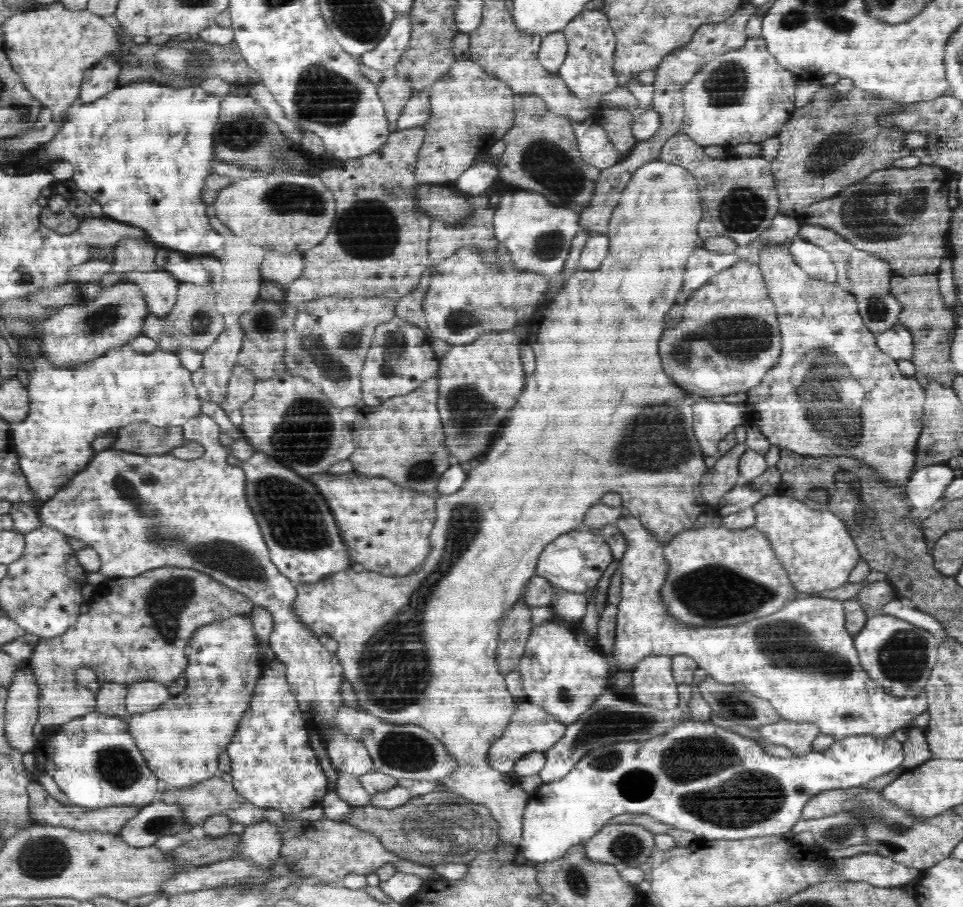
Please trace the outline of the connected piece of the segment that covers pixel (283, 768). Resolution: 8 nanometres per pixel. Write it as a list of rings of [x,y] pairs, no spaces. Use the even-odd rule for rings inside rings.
[[[278,660],[270,661],[256,682],[244,718],[226,746],[236,792],[257,807],[284,813],[320,806],[328,792],[327,776],[310,745],[306,724],[308,722],[290,690],[284,665]]]

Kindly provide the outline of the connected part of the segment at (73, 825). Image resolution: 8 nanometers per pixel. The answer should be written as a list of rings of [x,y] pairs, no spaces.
[[[33,778],[30,784],[28,784],[29,796],[29,812],[34,817],[35,822],[42,823],[44,825],[52,826],[65,826],[77,831],[100,831],[107,833],[119,834],[120,830],[126,826],[126,822],[131,818],[134,818],[140,807],[134,806],[114,806],[99,809],[89,809],[86,807],[77,807],[74,804],[60,804],[56,801],[48,792],[42,787],[42,785]]]

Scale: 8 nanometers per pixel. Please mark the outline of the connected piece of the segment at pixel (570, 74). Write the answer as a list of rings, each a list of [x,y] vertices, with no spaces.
[[[603,8],[585,9],[564,28],[563,34],[567,39],[567,55],[557,74],[566,83],[572,96],[601,100],[608,92],[618,88],[612,68],[617,39]]]

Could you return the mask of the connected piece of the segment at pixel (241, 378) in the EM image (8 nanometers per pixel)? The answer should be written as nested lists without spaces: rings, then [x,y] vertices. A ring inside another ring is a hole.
[[[236,361],[232,369],[232,378],[228,382],[228,394],[221,404],[223,411],[236,426],[242,422],[241,408],[247,400],[252,398],[254,385],[257,382],[257,378],[249,372],[248,368],[246,366],[240,366]]]

